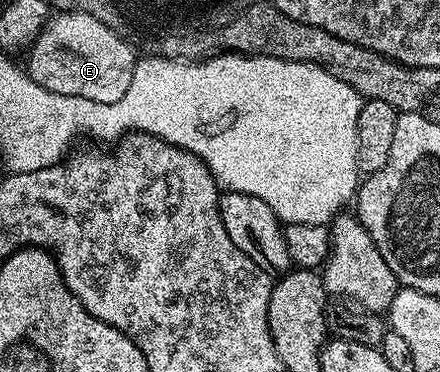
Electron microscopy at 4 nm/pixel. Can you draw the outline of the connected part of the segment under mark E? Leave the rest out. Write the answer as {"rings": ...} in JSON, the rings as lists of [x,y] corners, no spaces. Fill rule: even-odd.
{"rings":[[[70,16],[62,17],[55,21],[53,18],[47,20],[46,26],[40,31],[40,35],[28,50],[30,58],[24,61],[27,74],[40,87],[48,91],[56,91],[56,95],[80,95],[80,99],[92,99],[96,103],[116,103],[116,99],[124,96],[128,91],[128,83],[132,83],[134,66],[136,64],[136,49],[119,34],[113,36],[107,33],[96,21],[90,17]]]}

